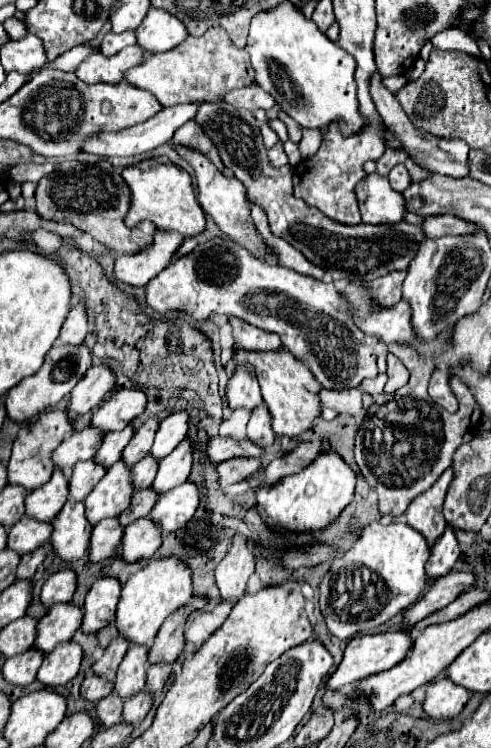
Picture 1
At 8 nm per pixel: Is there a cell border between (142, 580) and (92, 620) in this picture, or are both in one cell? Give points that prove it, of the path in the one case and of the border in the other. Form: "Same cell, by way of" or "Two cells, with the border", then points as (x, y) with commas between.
Two cells, with the border (114, 621), (118, 600), (120, 600), (122, 586)

